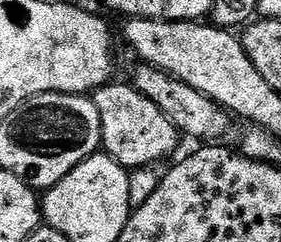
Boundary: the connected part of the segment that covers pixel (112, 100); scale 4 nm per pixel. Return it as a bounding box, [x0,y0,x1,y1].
[92,84,180,168]

